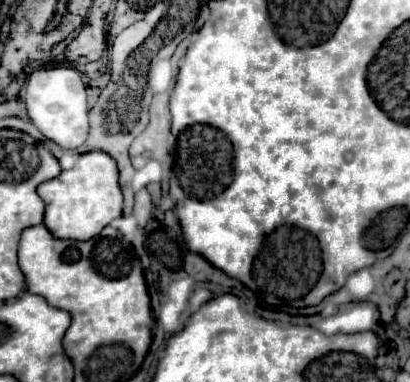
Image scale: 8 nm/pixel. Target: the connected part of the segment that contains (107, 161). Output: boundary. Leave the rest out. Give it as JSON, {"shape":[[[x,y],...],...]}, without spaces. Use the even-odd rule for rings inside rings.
{"shape":[[[90,151],[78,157],[74,169],[62,171],[56,179],[50,179],[38,187],[40,199],[46,203],[44,225],[56,239],[74,239],[74,241],[88,241],[96,237],[112,219],[122,215],[122,191],[118,185],[118,167],[114,159],[104,151]]]}

